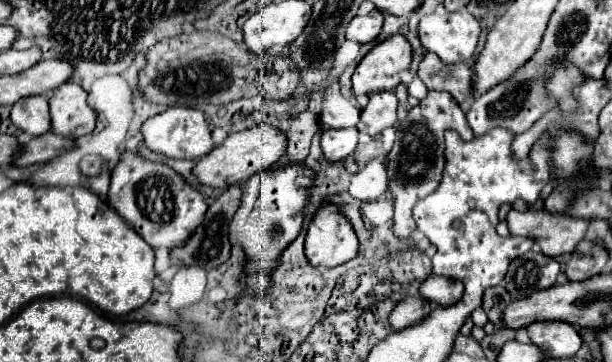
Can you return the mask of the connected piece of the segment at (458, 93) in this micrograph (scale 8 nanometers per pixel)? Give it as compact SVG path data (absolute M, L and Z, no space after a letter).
M428 52L418 66L418 78L428 90L446 90L458 104L472 96L474 72L464 62L444 64L436 54Z

